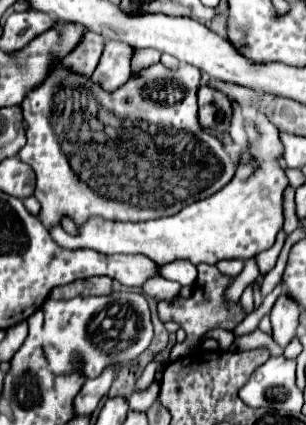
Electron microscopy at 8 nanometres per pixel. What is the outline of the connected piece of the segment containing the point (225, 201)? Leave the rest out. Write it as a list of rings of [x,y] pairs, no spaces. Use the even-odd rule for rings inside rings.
[[[262,114],[254,122],[260,138],[250,146],[252,163],[247,165],[248,171],[240,162],[230,184],[214,196],[192,202],[174,216],[148,222],[106,222],[102,218],[90,218],[78,236],[70,236],[62,226],[54,226],[50,230],[52,240],[68,250],[92,248],[102,254],[146,254],[160,266],[180,258],[188,258],[196,266],[202,262],[216,264],[232,258],[254,258],[262,250],[268,250],[284,224],[284,190],[288,188],[288,178],[276,162],[282,156],[276,126]],[[253,165],[258,165],[254,172]]]

